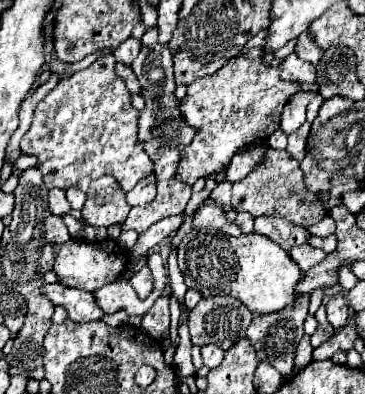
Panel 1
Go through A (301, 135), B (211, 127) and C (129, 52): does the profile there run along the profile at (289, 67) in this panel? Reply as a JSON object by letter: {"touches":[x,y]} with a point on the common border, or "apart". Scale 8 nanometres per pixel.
{"A":"apart","B":{"touches":[286,80]},"C":"apart"}

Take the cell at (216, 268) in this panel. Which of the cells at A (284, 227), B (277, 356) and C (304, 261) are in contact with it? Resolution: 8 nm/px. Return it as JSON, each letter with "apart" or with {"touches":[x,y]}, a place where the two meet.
{"A":{"touches":[271,240]},"B":{"touches":[279,309]},"C":{"touches":[294,263]}}

